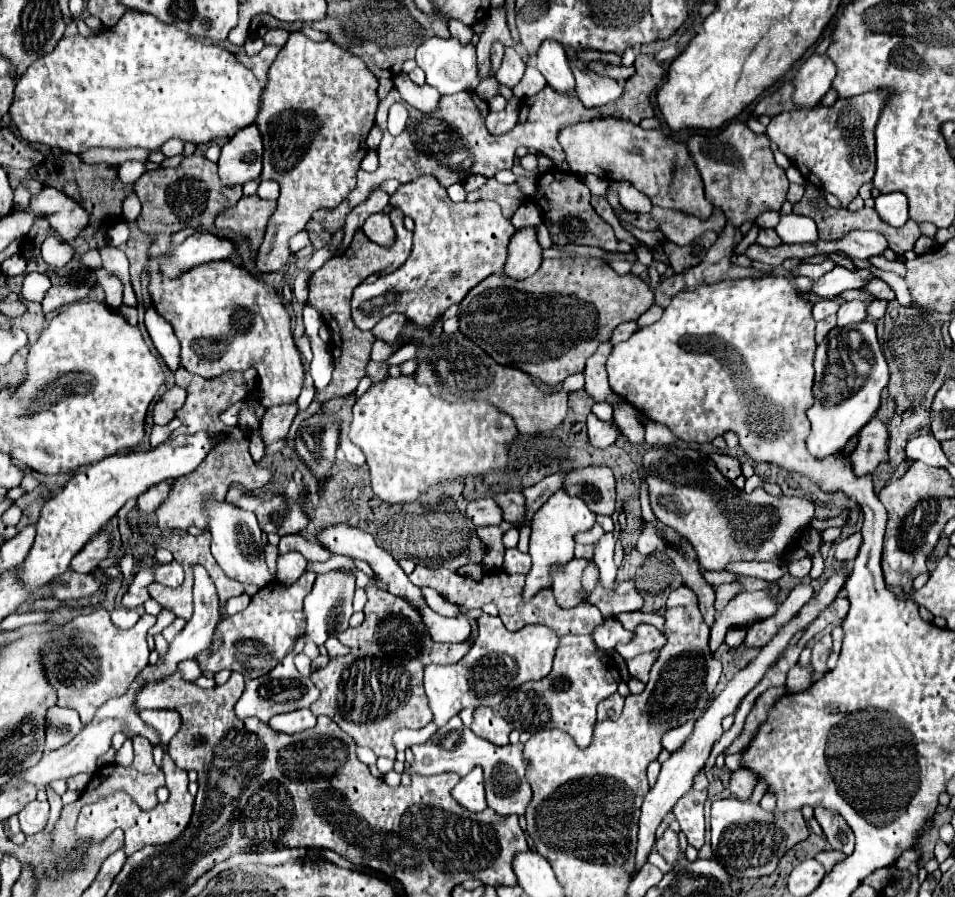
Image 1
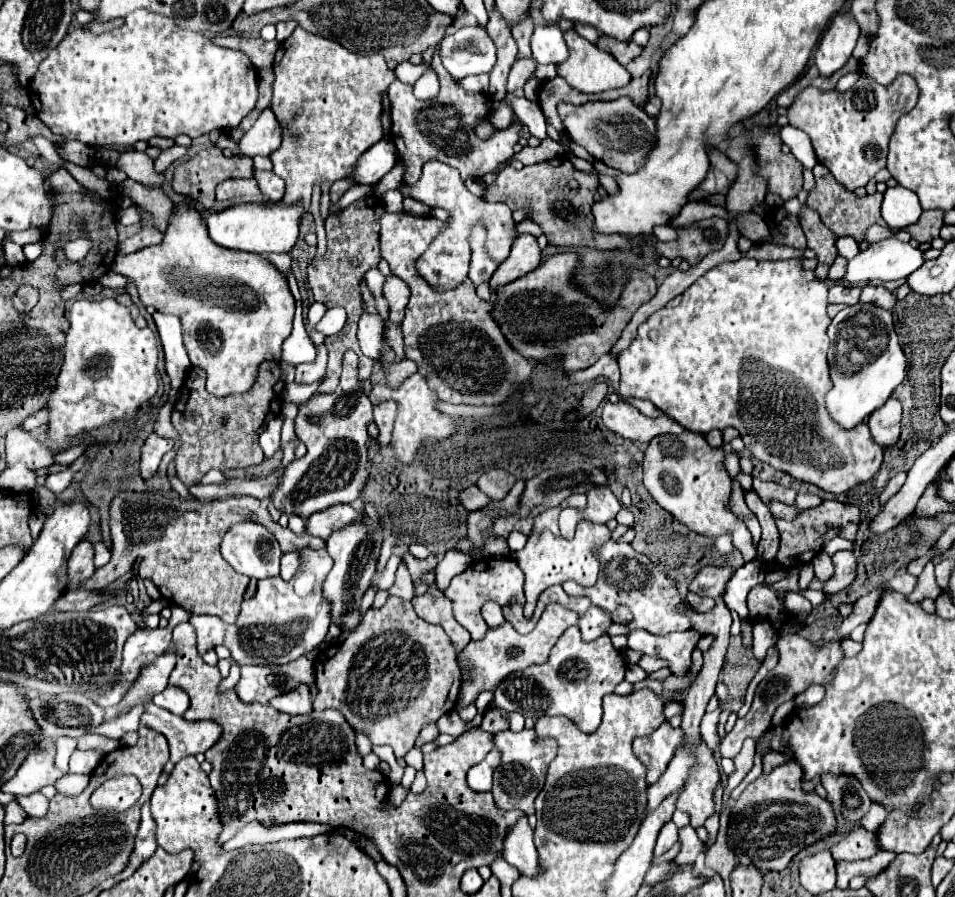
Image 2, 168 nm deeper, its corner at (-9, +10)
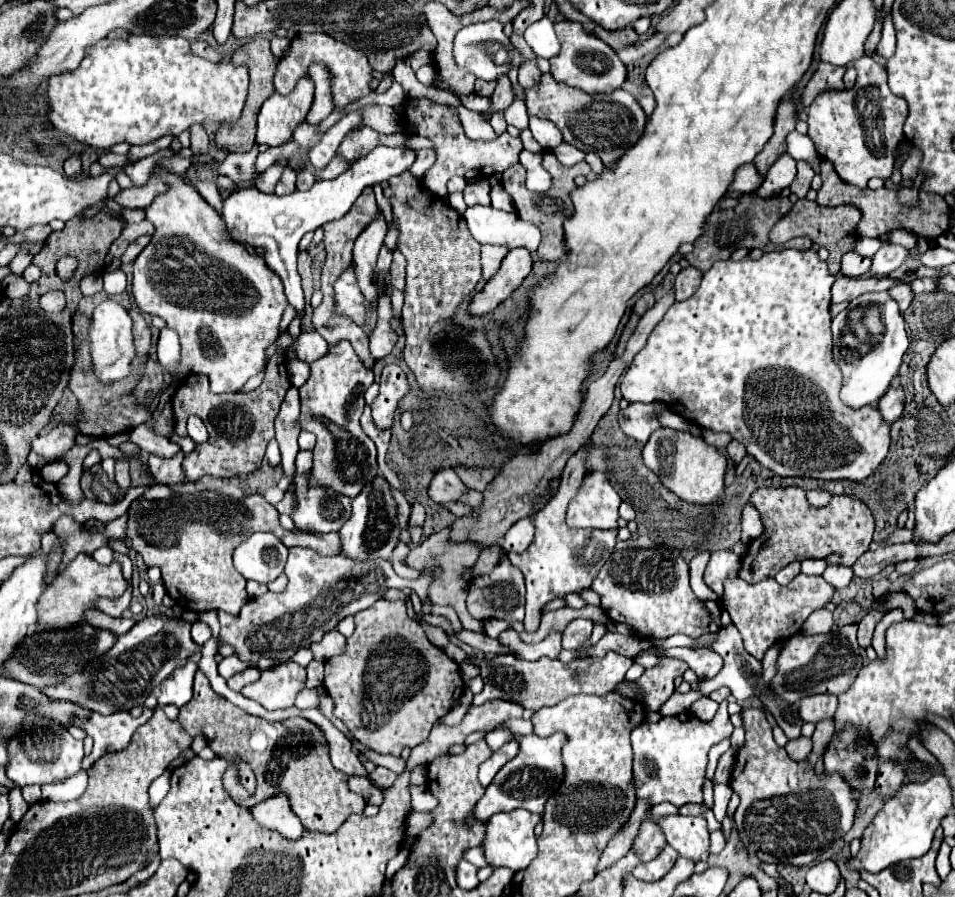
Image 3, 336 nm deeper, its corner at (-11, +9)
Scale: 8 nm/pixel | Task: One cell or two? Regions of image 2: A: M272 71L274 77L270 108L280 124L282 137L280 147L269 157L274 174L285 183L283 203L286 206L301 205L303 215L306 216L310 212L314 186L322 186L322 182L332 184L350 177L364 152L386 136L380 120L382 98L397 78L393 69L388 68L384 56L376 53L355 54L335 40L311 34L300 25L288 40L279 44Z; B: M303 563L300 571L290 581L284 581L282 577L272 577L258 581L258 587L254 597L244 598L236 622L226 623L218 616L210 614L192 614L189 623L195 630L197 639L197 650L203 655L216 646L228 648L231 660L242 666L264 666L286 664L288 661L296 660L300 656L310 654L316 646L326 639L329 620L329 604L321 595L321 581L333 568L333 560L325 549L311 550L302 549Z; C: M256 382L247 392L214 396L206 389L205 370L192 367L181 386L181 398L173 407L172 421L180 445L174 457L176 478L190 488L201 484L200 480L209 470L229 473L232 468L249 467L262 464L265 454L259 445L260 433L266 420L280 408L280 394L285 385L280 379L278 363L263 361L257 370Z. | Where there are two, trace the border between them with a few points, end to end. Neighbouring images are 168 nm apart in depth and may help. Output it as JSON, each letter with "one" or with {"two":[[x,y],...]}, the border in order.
{"A":"one","B":"one","C":"one"}

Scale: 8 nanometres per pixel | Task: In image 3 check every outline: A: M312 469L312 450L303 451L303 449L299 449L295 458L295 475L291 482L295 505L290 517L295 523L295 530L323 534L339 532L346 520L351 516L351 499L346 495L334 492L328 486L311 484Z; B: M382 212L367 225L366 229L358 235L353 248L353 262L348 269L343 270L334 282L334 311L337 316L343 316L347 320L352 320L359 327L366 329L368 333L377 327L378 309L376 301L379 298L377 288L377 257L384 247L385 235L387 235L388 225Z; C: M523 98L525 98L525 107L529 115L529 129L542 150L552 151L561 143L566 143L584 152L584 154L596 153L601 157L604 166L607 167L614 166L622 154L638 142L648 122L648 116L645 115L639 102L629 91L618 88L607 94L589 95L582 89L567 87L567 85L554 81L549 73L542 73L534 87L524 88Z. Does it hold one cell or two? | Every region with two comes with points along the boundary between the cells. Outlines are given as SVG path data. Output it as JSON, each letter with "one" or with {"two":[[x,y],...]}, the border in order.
{"A":"one","B":{"two":[[353,261],[359,288],[369,301],[375,303]]},"C":{"two":[[529,118],[539,117],[547,119],[561,134],[563,142]]}}

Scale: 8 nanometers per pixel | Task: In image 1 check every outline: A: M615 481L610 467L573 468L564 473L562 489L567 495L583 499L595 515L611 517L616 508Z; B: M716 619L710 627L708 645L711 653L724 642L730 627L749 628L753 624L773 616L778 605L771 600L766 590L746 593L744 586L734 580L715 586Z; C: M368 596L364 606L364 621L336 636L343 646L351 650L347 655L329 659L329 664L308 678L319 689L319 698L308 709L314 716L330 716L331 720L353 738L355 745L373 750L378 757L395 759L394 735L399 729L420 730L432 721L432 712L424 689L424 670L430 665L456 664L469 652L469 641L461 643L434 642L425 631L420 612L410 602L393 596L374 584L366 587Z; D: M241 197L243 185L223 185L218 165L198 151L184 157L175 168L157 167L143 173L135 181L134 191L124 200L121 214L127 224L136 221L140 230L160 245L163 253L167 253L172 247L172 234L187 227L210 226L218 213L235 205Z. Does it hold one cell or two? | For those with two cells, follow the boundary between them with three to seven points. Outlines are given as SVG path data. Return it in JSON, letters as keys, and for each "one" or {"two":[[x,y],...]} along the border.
{"A":"one","B":{"two":[[744,592],[738,593],[717,616]]},"C":"one","D":{"two":[[134,190],[141,206],[140,214],[136,220]]}}

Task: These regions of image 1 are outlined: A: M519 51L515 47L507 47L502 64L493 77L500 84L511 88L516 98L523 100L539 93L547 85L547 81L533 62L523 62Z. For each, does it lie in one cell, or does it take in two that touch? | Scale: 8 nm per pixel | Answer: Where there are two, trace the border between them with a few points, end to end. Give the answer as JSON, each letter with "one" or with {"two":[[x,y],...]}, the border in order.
{"A":{"two":[[527,63],[522,77],[511,88]]}}

